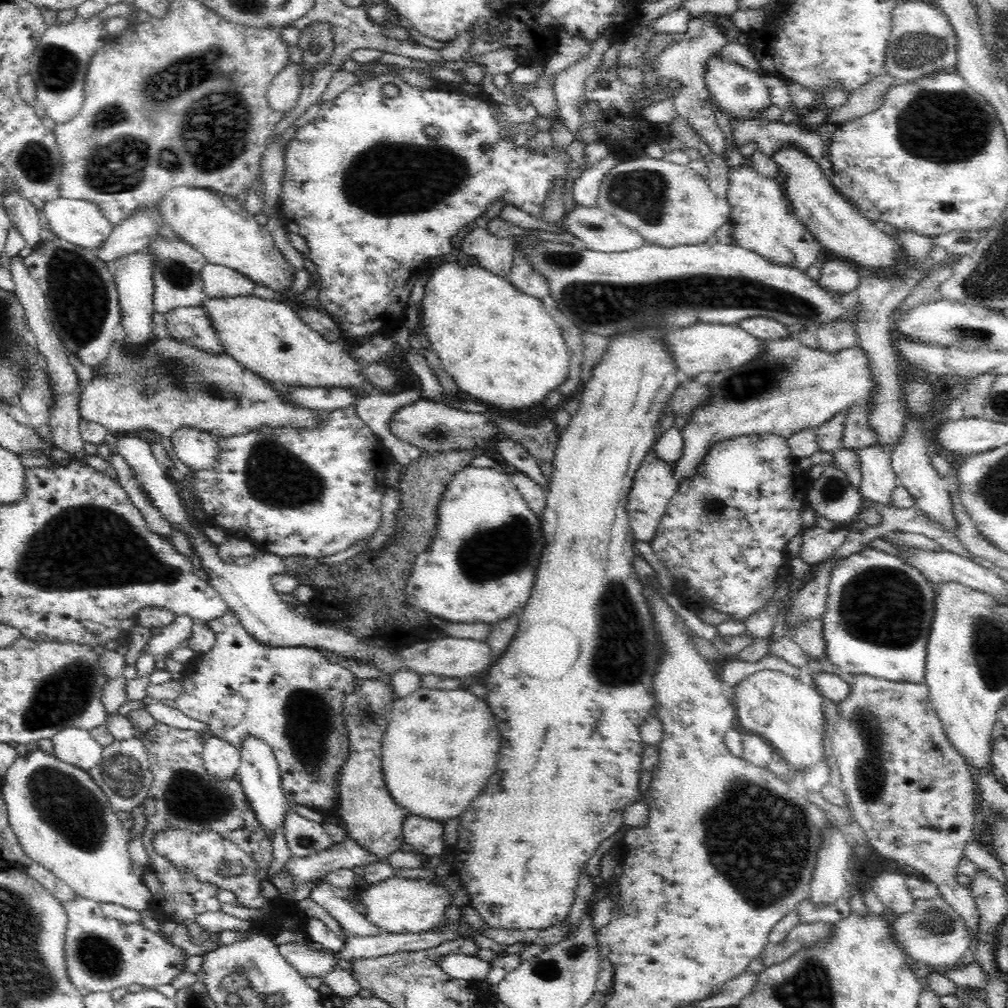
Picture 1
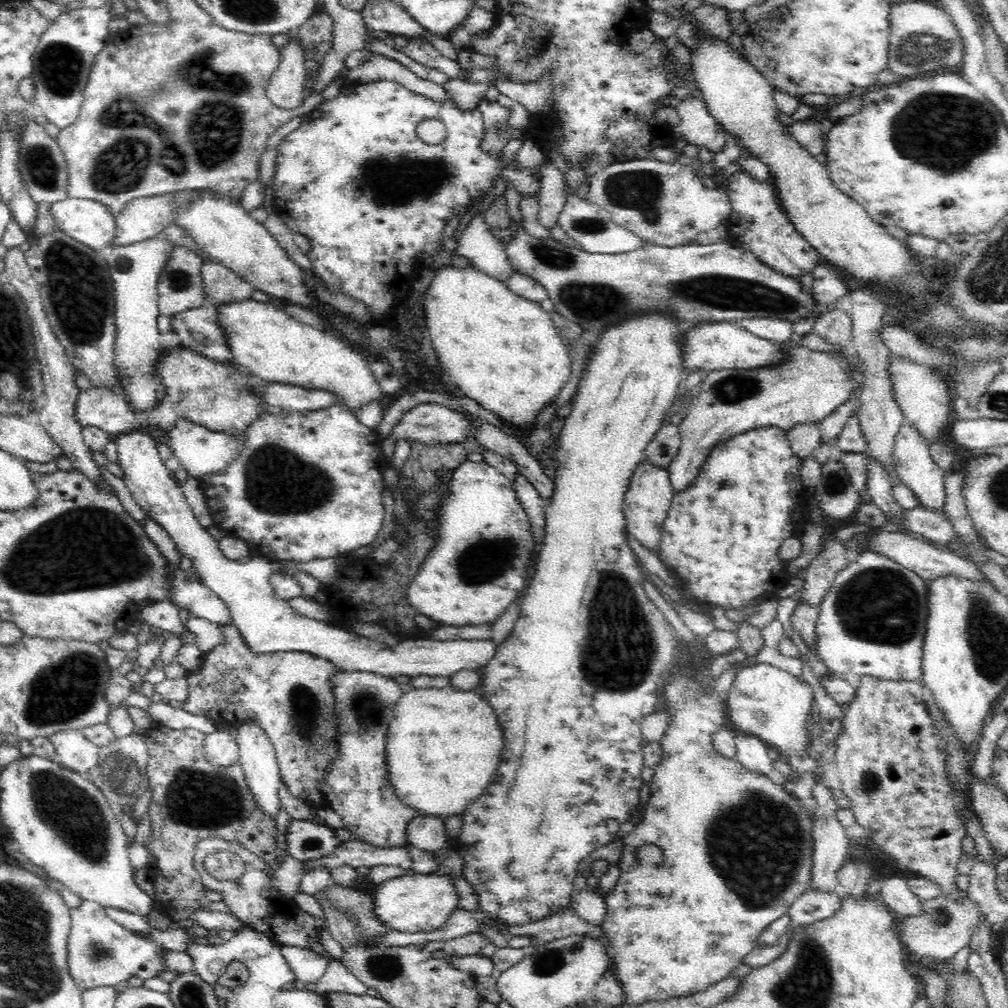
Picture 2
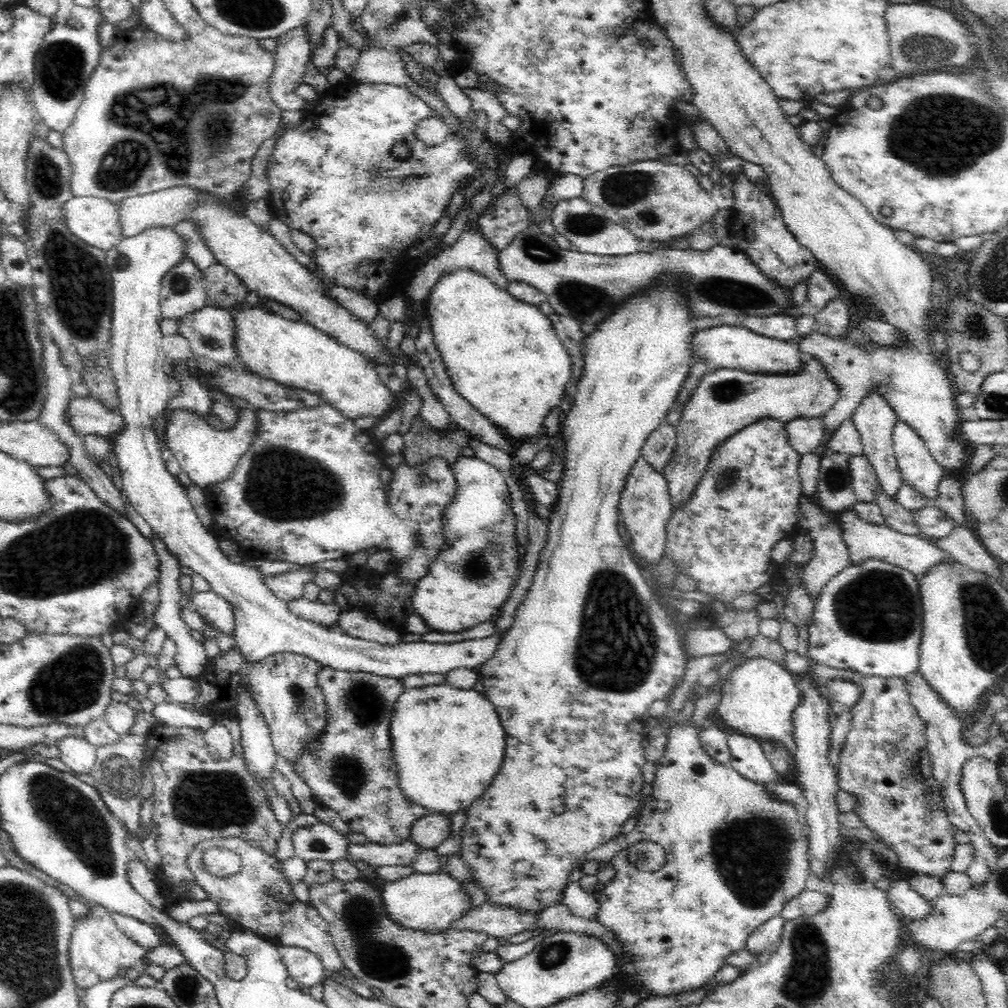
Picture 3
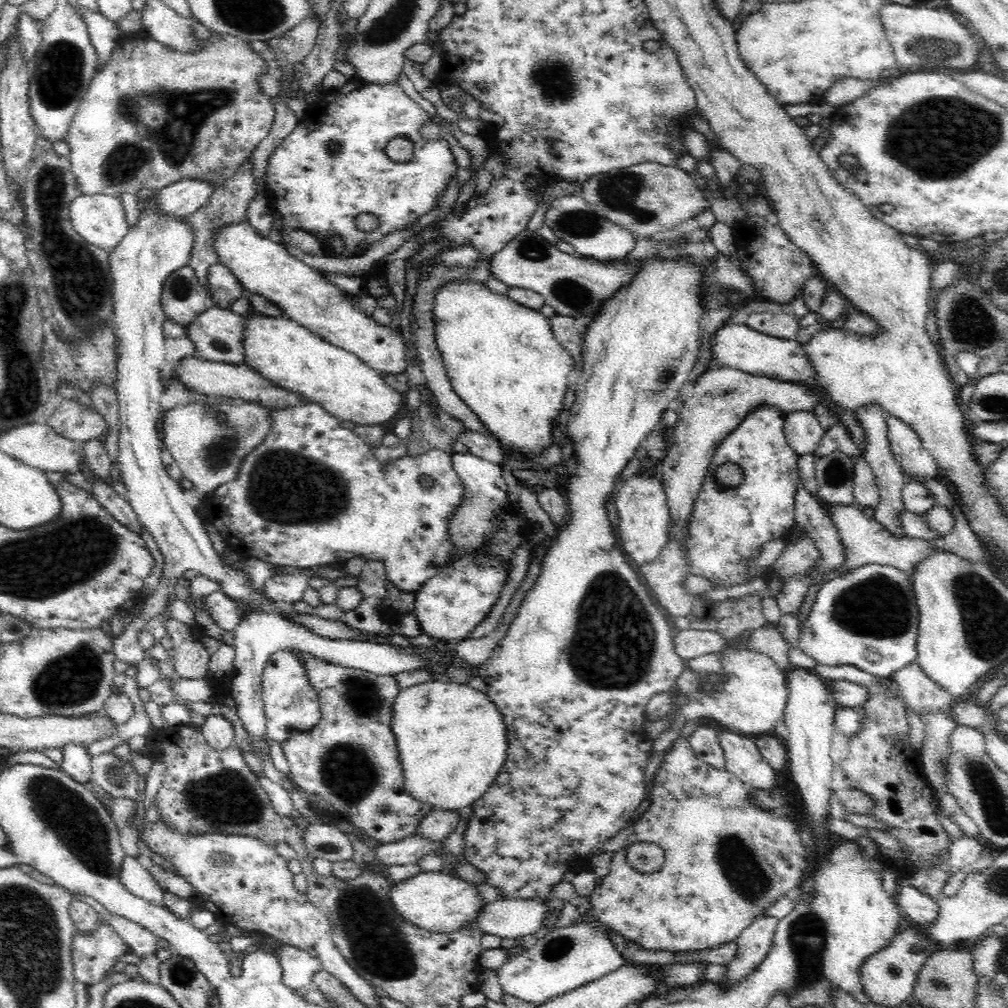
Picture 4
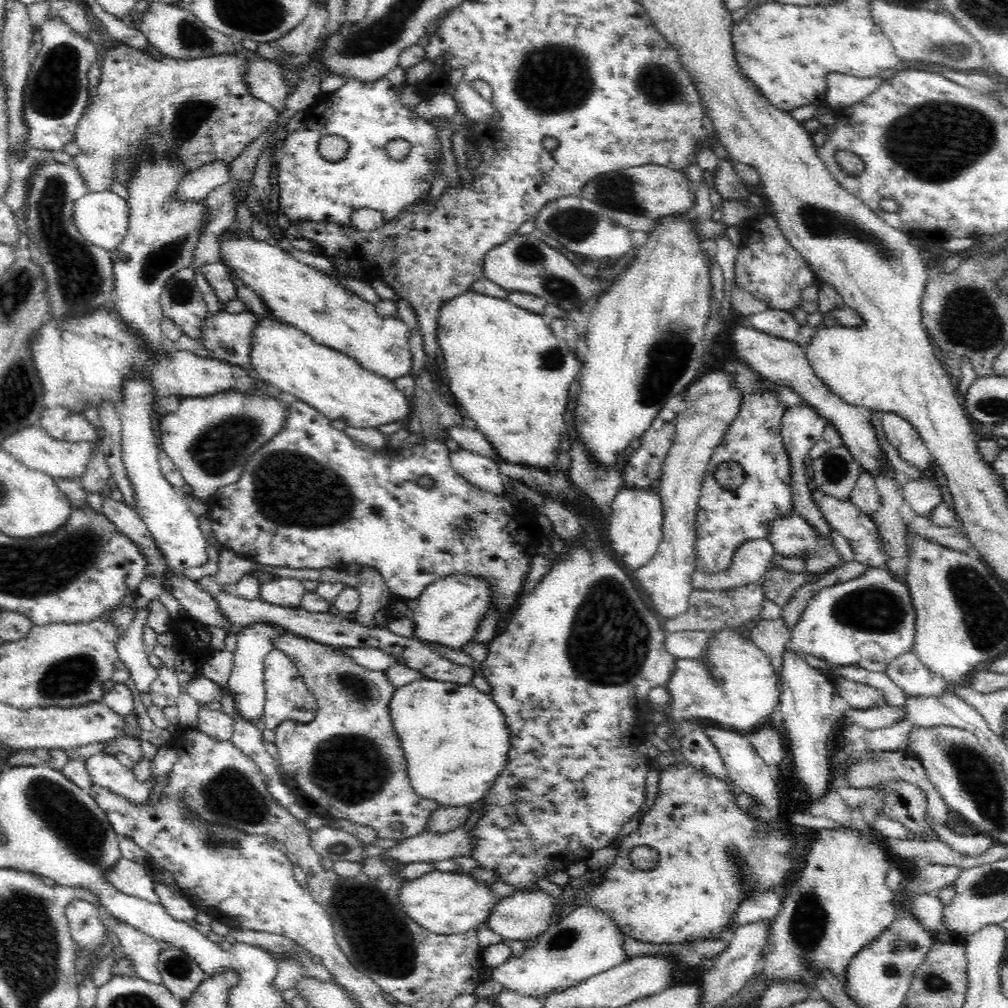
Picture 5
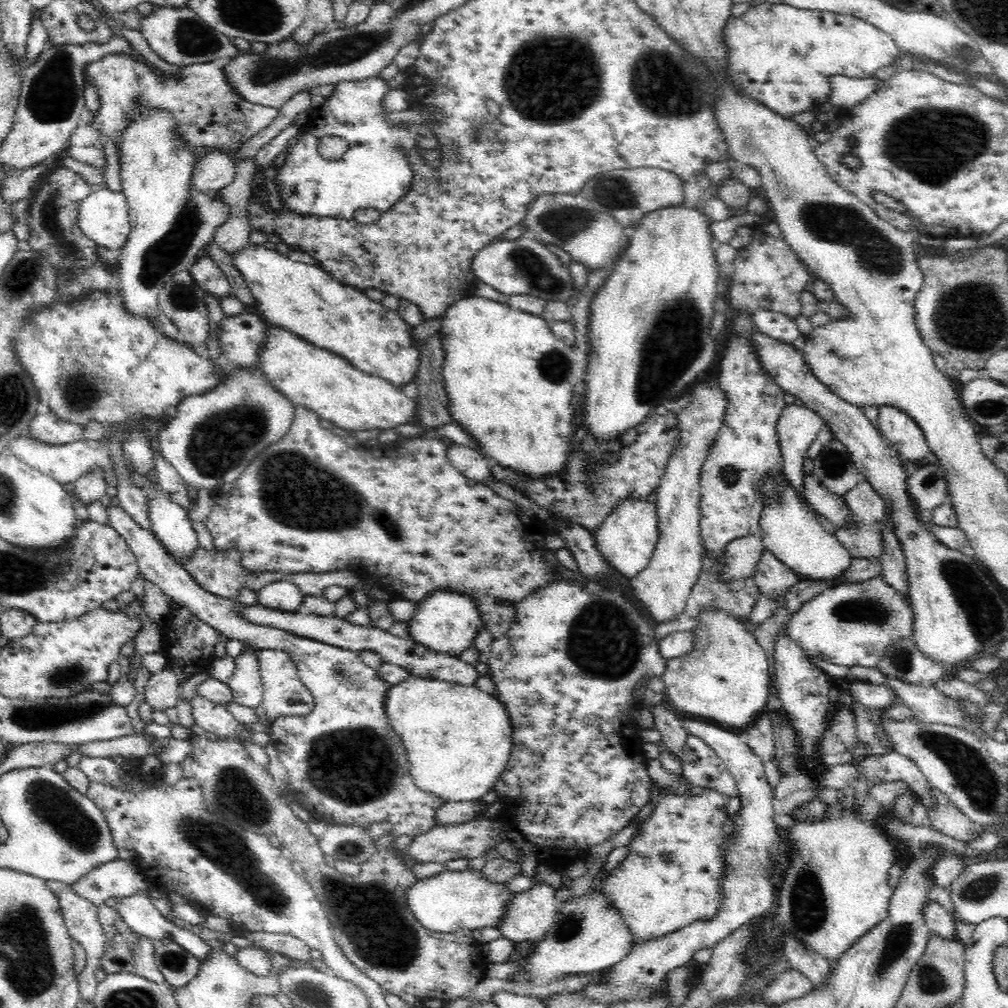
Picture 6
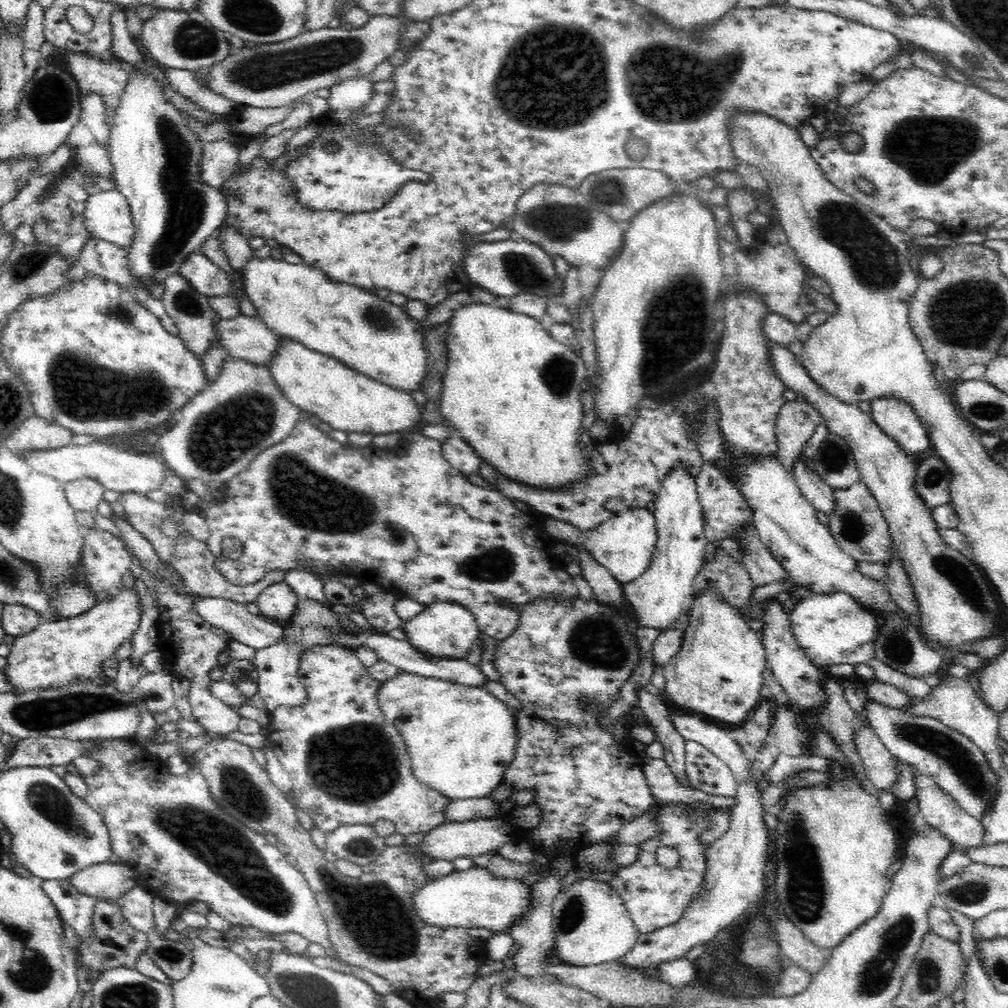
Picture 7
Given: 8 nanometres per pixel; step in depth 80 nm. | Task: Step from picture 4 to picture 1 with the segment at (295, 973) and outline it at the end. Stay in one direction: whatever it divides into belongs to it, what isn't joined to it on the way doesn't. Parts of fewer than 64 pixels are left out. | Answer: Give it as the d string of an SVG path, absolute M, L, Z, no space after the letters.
M280 944L280 954L304 977L324 979L338 964L338 955L324 949L312 950L303 944Z

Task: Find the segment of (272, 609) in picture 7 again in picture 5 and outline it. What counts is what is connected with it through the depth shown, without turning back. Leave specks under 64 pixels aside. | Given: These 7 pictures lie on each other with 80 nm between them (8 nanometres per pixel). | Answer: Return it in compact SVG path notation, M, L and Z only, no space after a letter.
M298 578L270 579L262 584L260 598L270 604L284 607L300 607L306 588Z

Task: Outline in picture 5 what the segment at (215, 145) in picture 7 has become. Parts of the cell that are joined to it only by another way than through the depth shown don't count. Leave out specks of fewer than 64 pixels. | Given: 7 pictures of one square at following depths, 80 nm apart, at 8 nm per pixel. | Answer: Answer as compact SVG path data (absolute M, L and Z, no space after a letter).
M220 161L206 164L183 176L175 190L182 202L202 202L216 187L227 183L231 177L230 166Z

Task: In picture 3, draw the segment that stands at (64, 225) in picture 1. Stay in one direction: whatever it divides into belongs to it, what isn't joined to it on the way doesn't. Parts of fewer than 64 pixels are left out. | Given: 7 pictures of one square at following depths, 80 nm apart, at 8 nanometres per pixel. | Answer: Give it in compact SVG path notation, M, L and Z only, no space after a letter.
M76 196L61 209L71 234L90 246L107 251L123 239L118 204L105 198Z

